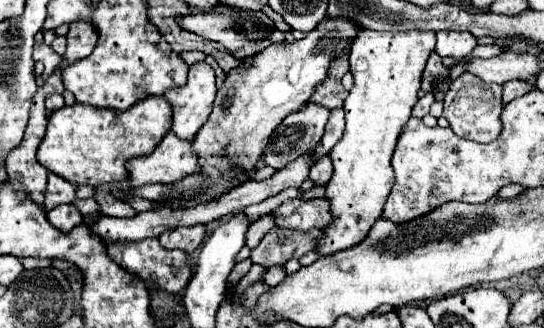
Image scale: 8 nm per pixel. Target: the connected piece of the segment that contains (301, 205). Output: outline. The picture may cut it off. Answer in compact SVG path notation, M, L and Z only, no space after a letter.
M294 199L286 201L280 207L272 211L274 221L278 227L288 227L296 231L308 231L308 229L324 229L330 225L332 215L330 215L330 205L326 199Z

